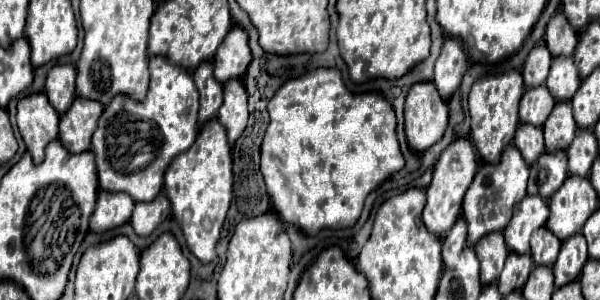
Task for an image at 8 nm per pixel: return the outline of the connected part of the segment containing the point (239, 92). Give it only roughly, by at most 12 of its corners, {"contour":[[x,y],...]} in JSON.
{"contour":[[242,81],[224,85],[218,121],[234,145],[248,123]]}

